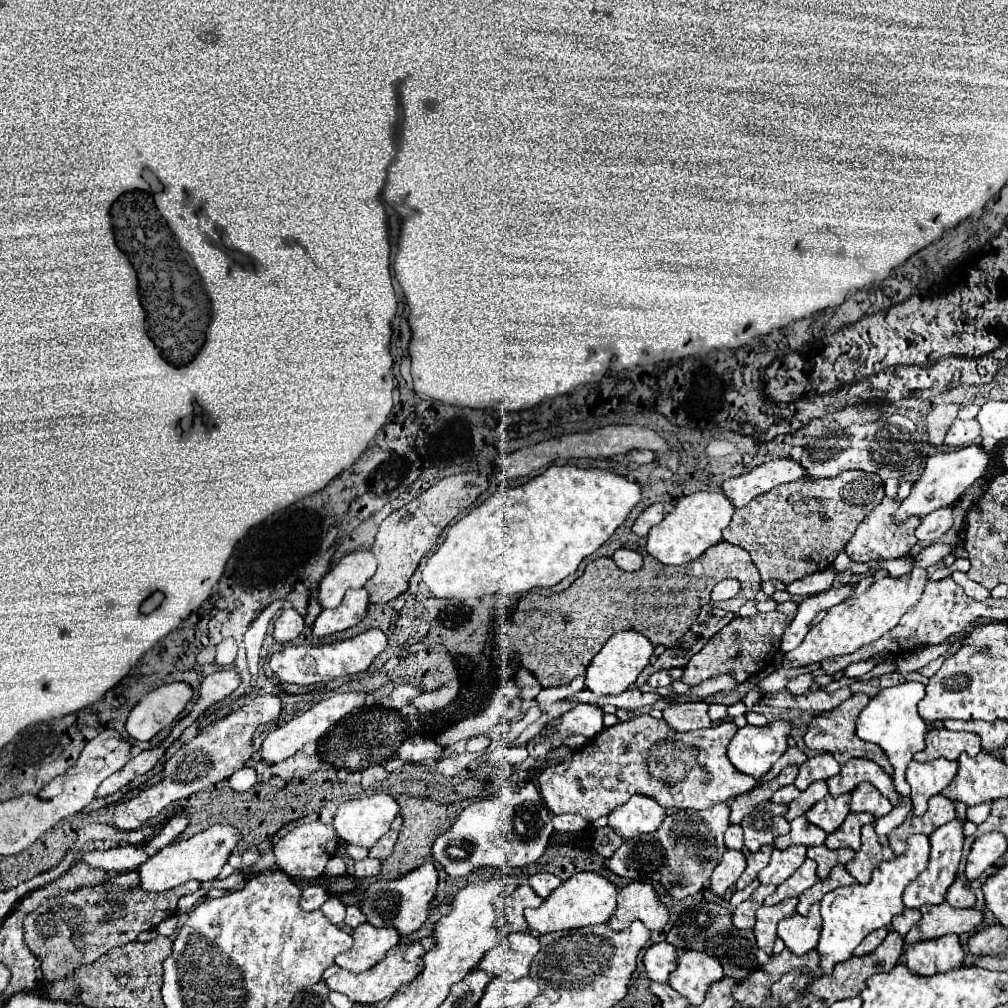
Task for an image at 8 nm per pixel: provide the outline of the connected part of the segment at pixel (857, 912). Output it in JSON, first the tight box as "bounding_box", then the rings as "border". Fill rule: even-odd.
{"bounding_box":[818,834,928,974],"border":[[[916,834],[910,836],[908,840],[908,850],[890,860],[890,862],[882,862],[880,866],[876,866],[872,870],[872,878],[868,884],[852,884],[846,888],[836,888],[832,892],[828,892],[820,906],[822,906],[822,934],[820,934],[820,942],[818,942],[818,952],[820,952],[820,968],[822,972],[830,974],[834,964],[844,962],[848,958],[852,958],[854,948],[876,928],[882,926],[890,926],[892,916],[900,916],[900,912],[904,912],[904,890],[910,884],[910,880],[916,880],[916,876],[920,876],[920,872],[924,872],[924,868],[928,866],[928,838],[924,834]]]}

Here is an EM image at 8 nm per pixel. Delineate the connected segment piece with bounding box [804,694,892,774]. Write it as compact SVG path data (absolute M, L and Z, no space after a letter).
M854 694L850 700L842 702L838 708L830 710L830 712L824 712L822 716L814 718L808 726L808 732L804 736L804 742L808 748L812 750L824 750L824 752L830 752L840 764L848 762L850 756L854 758L870 758L874 760L876 764L880 764L884 768L884 772L892 774L892 764L888 764L888 756L884 756L884 750L878 746L878 744L872 744L872 742L864 742L856 736L856 716L858 712L862 712L866 706L868 706L868 696L866 694Z

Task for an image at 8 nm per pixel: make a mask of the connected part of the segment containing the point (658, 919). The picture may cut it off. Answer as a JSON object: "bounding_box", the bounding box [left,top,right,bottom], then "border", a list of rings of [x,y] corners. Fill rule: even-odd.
{"bounding_box":[608,882,668,932],"border":[[[630,882],[618,892],[618,908],[608,924],[614,930],[624,930],[634,918],[642,920],[652,932],[660,930],[668,922],[666,904],[648,882]]]}

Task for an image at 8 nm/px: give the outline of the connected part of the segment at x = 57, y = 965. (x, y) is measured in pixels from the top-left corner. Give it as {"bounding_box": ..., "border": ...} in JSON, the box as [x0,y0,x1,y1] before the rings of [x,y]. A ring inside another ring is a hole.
{"bounding_box":[24,870,200,982],"border":[[[136,870],[116,874],[108,882],[76,892],[62,892],[48,898],[24,922],[24,938],[30,950],[40,960],[44,980],[54,982],[72,974],[82,964],[90,964],[112,948],[136,940],[138,932],[156,928],[164,918],[176,914],[178,898],[192,894],[200,882],[190,880],[168,892],[144,892]]]}

